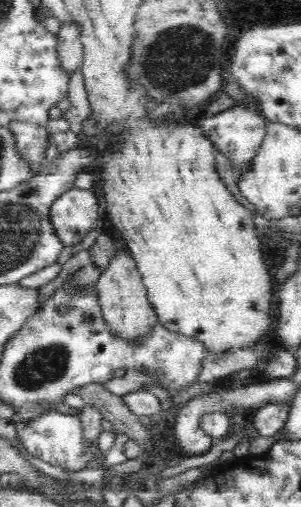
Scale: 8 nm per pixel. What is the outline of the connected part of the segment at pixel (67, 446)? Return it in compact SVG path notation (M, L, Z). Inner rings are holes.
M50 413L40 418L35 424L24 427L16 425L17 435L22 445L34 457L38 457L52 465L58 465L65 471L79 471L86 466L90 459L99 455L98 446L87 449L83 445L81 421L79 416L67 416L64 413Z

